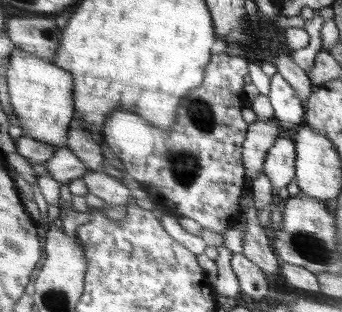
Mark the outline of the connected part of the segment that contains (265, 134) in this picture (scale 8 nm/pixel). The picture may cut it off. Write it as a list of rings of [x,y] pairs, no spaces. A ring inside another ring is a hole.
[[[258,119],[251,123],[242,148],[247,177],[254,180],[261,171],[264,171],[265,158],[278,136],[279,123],[275,119]]]

